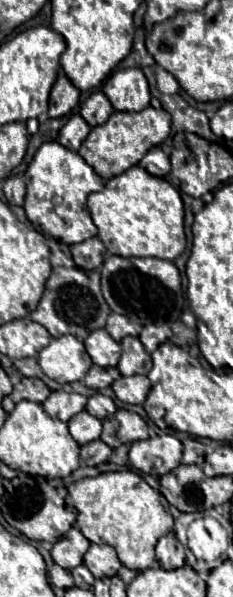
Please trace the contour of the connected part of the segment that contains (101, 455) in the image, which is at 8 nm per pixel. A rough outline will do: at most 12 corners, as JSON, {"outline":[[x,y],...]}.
{"outline":[[102,440],[80,448],[86,466],[108,462],[112,448]]}

